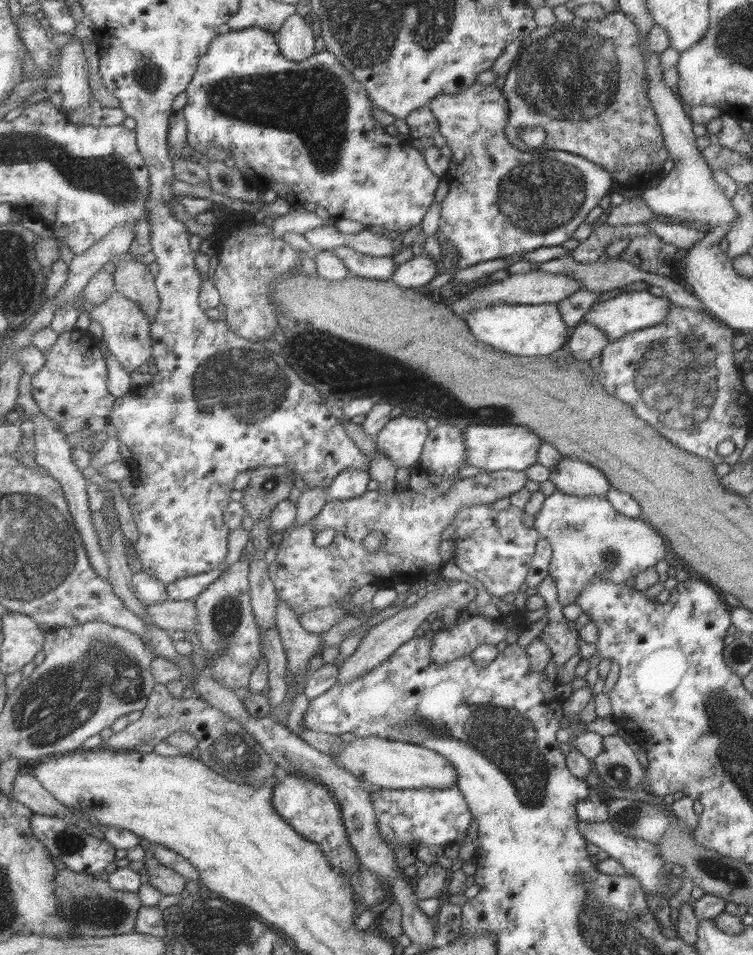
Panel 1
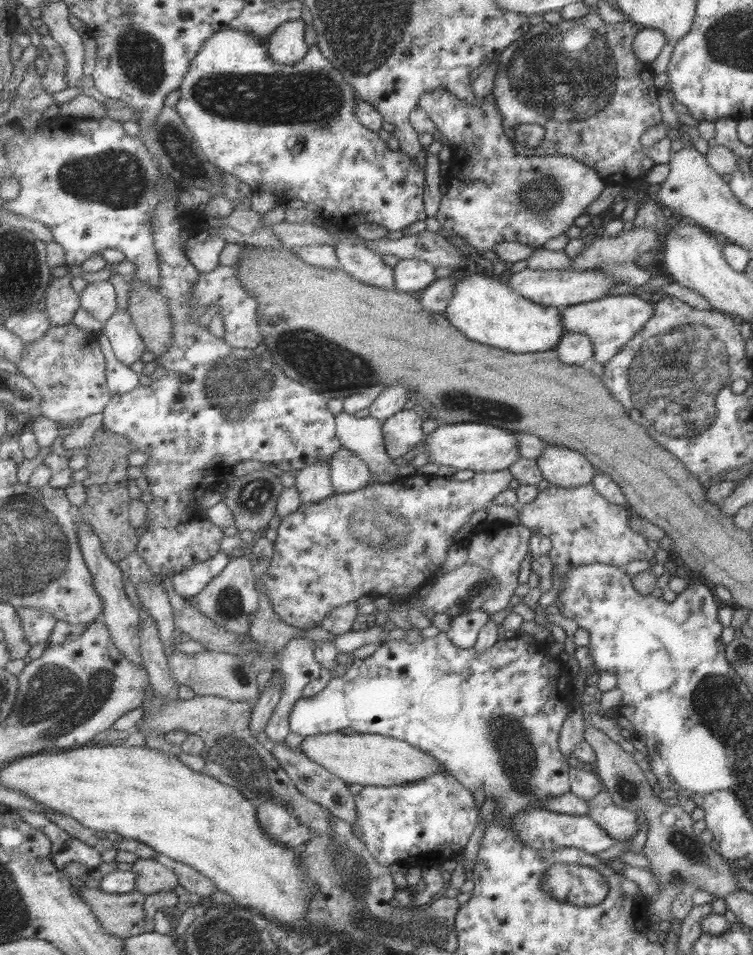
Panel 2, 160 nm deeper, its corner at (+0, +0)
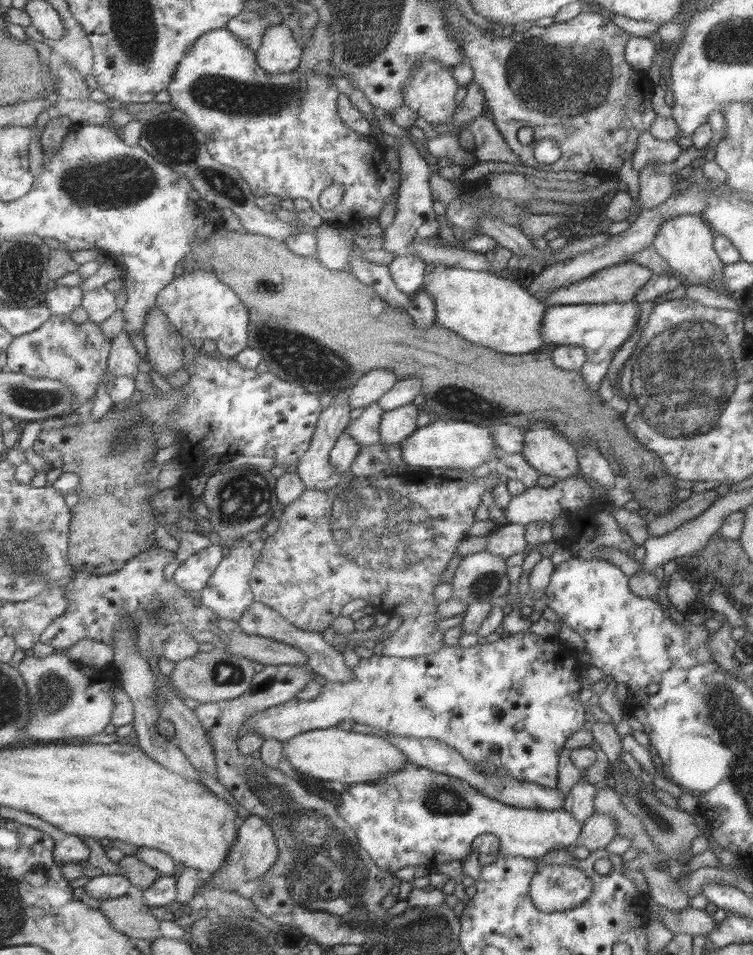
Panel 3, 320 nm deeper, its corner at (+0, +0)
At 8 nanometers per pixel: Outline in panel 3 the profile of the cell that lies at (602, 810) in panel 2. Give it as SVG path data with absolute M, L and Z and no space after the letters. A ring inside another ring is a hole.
M600 812L592 815L582 824L579 836L573 844L564 846L562 849L571 853L574 848L587 848L590 852L595 849L603 849L606 844L616 836L616 824L612 818Z

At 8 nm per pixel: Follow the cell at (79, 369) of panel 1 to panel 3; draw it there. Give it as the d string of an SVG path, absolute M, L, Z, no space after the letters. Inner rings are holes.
M53 315L37 330L16 336L7 350L7 365L5 370L25 373L37 378L52 378L67 383L76 394L76 403L70 413L88 400L95 400L103 381L101 376L108 370L112 342L99 323L85 321L75 324L69 315Z

